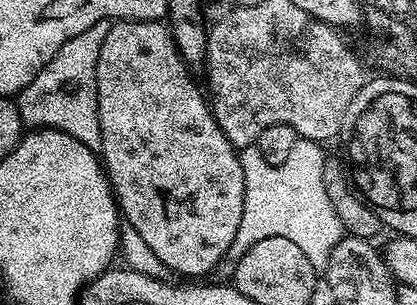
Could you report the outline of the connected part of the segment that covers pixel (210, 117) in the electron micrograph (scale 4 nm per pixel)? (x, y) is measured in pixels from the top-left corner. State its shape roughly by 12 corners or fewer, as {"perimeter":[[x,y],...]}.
{"perimeter":[[163,21],[97,55],[122,220],[203,279],[245,207],[239,153]]}

